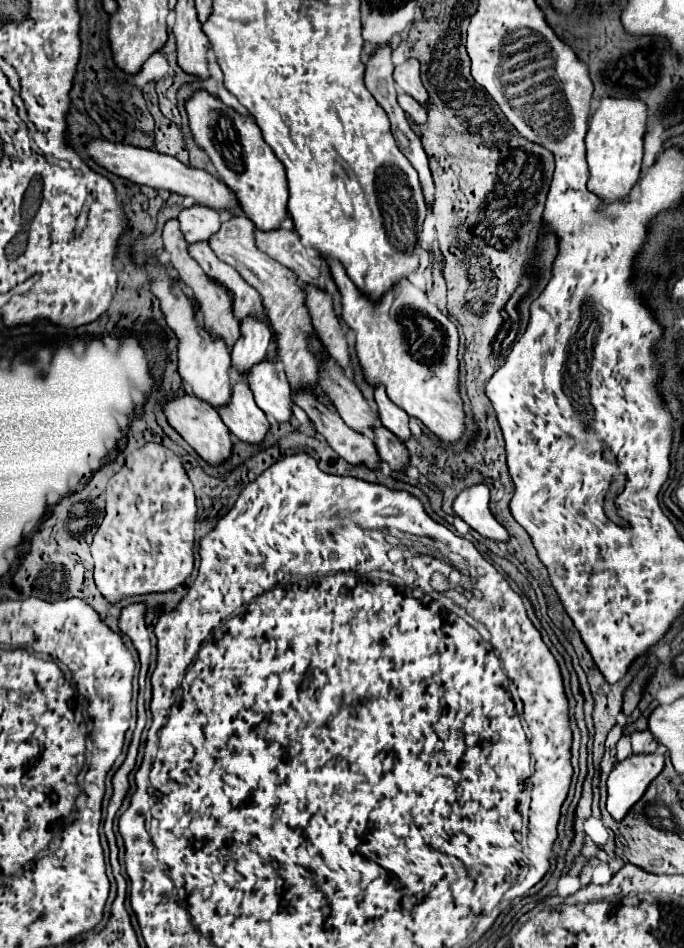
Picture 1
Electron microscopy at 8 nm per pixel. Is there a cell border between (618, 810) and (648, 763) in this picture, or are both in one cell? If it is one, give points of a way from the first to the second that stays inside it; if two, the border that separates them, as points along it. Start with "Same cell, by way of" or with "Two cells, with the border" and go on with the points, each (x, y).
Same cell, by way of (626, 787)

